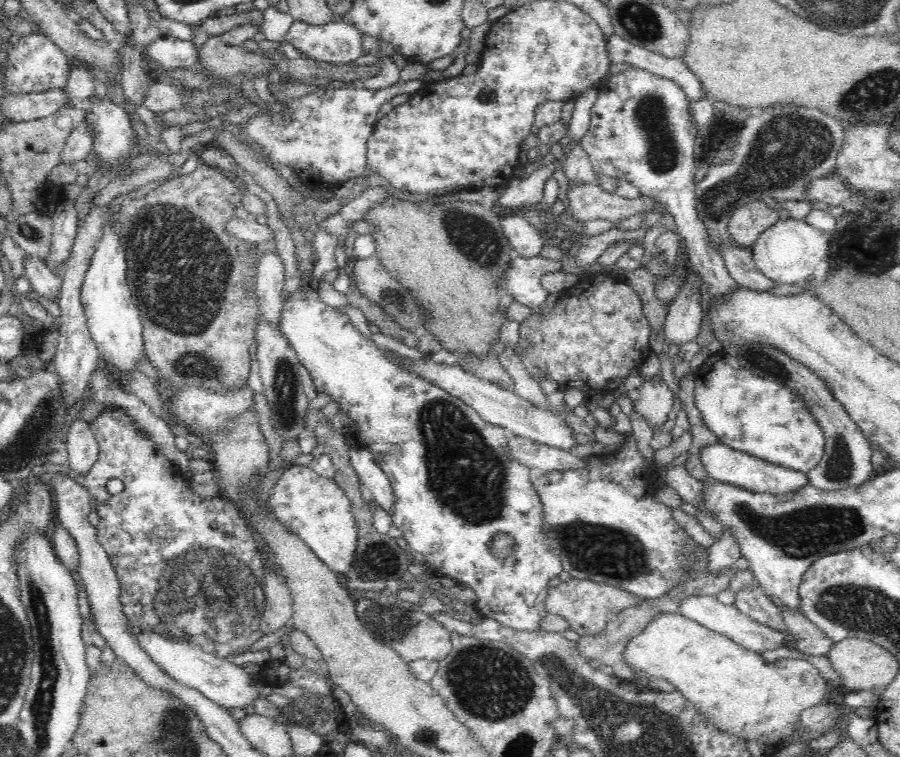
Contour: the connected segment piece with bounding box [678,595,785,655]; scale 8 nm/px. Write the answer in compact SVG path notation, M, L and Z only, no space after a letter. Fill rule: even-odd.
M713 595L688 596L682 600L678 608L678 613L686 618L698 621L700 624L710 628L714 632L719 632L730 640L741 646L744 650L764 654L770 650L778 650L785 646L785 634L779 630L763 625L758 621L752 620L749 616L742 614L739 608L734 605L724 605Z

